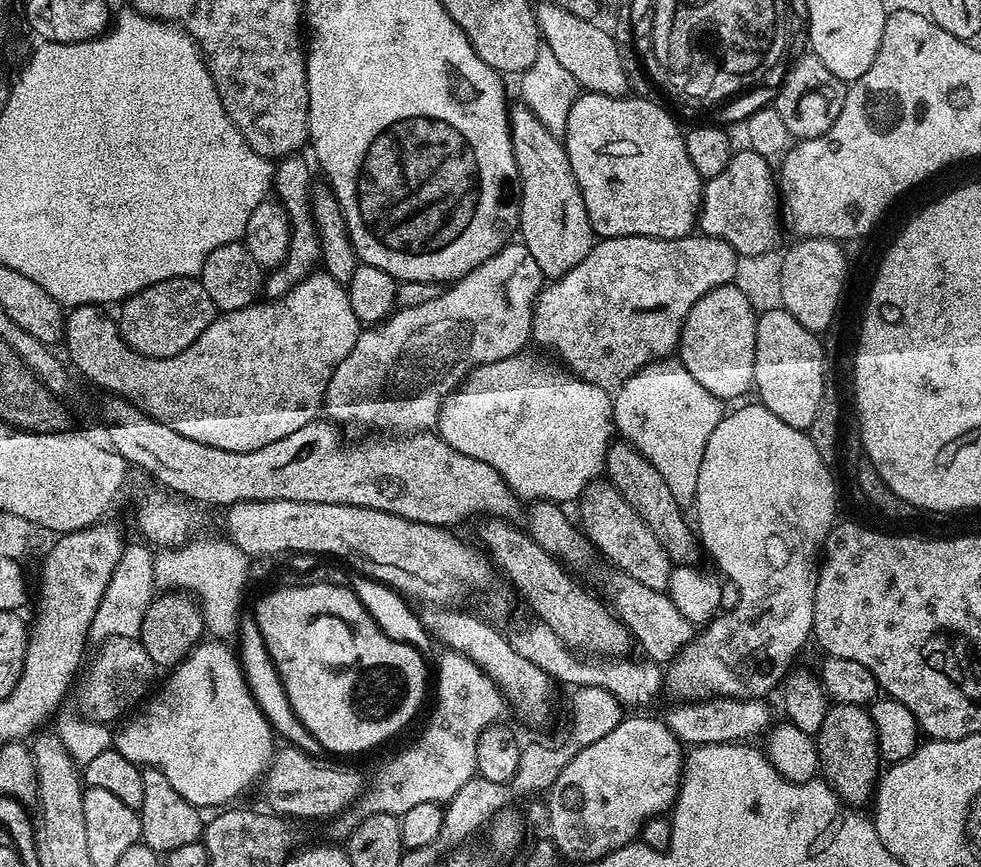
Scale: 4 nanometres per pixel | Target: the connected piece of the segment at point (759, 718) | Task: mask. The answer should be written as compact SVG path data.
M713 696L711 700L694 700L691 702L676 702L666 715L668 729L679 738L681 745L695 746L698 744L739 744L755 741L755 736L763 737L773 727L772 708L763 699L739 700L729 696Z

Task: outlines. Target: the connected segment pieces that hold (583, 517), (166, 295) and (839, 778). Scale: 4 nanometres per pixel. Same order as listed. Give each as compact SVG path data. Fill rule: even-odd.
M599 478L588 484L579 496L580 520L582 531L591 547L596 548L609 560L609 565L615 566L625 576L642 582L642 586L650 586L650 590L665 591L672 580L674 565L670 554L654 538L654 530L634 514L630 502L618 494L614 485L608 483L607 479Z
M179 276L166 282L158 282L129 296L123 301L120 310L118 327L122 339L134 351L154 358L170 358L174 354L182 354L182 350L194 343L198 334L202 334L202 330L206 330L206 326L210 326L210 322L218 315L218 309L199 279L191 276Z
M833 703L824 715L822 726L819 732L815 733L814 739L820 755L820 772L823 779L827 780L845 804L867 805L873 799L882 771L871 711L858 704Z

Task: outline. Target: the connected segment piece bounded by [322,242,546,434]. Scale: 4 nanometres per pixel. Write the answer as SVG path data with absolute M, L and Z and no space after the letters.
M509 242L503 248L499 248L489 260L482 262L480 268L467 272L463 278L455 281L451 286L445 287L444 292L438 298L434 298L422 306L410 306L393 311L387 320L375 326L365 327L361 331L358 342L354 342L354 350L350 350L350 354L346 354L346 358L342 362L338 362L335 370L332 371L332 377L324 395L323 415L331 423L343 426L345 429L347 429L346 427L377 428L375 431L380 434L411 434L435 429L440 423L440 406L444 403L444 399L455 392L479 364L489 364L498 362L502 358L518 356L527 349L524 347L532 340L532 307L535 306L536 296L545 283L546 278L542 274L542 270L538 270L538 262L534 262L534 254L530 254L528 247L523 242Z

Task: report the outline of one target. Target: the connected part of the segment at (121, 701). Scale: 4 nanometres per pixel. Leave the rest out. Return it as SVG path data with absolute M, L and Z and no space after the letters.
M116 636L112 640L103 641L97 648L100 649L97 650L96 657L89 664L87 661L88 673L85 674L84 681L82 676L78 684L80 708L87 719L111 725L112 720L119 721L127 717L149 695L148 687L158 675L158 669L139 639L131 636Z

